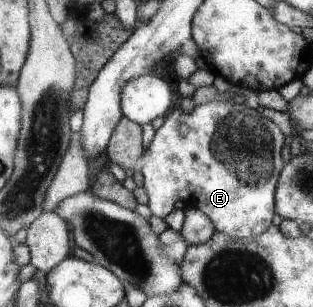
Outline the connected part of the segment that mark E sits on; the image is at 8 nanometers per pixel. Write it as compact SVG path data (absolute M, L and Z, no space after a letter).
M210 101L202 105L196 105L191 112L182 112L179 106L175 106L168 114L165 114L162 125L155 130L152 140L145 148L145 152L141 153L137 168L143 176L143 188L147 194L147 207L152 215L163 219L174 206L176 200L181 200L187 208L198 209L203 212L213 224L216 231L221 232L233 239L243 239L248 236L256 237L257 234L264 233L270 226L270 220L274 216L274 186L277 186L277 178L282 170L282 158L280 158L280 148L282 148L284 136L280 134L280 130L276 128L276 124L272 124L268 118L261 116L258 112L246 104L239 104L230 101Z

